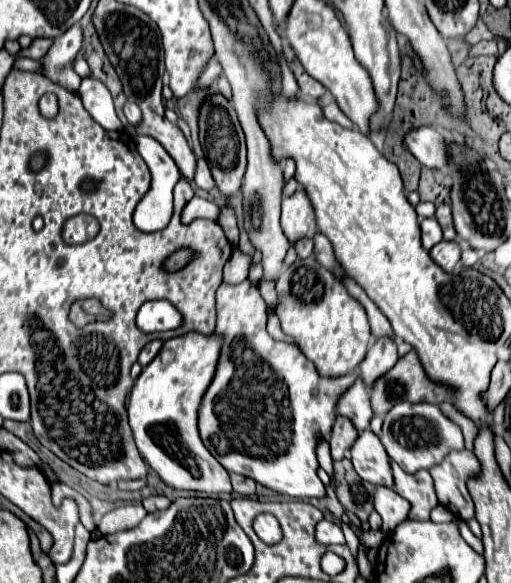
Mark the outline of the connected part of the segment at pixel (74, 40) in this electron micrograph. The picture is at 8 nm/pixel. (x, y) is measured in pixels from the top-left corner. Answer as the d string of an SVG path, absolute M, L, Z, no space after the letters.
M80 24L72 26L54 40L46 56L42 58L42 76L52 80L54 84L78 92L82 78L78 80L78 74L74 72L74 60L78 56L78 50L82 46L82 30Z

